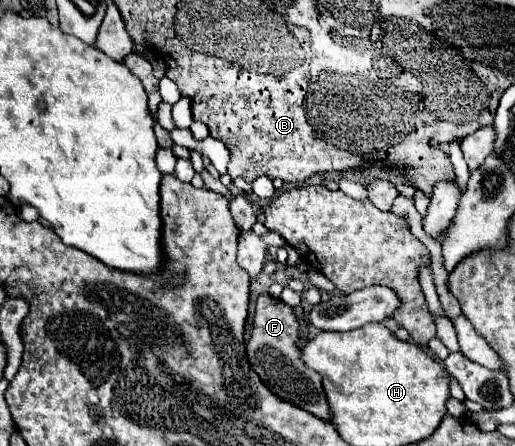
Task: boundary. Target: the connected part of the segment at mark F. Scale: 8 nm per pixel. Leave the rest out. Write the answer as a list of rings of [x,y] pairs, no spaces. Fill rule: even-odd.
[[[260,295],[256,299],[256,313],[254,313],[254,323],[252,323],[252,333],[246,343],[246,355],[250,367],[260,375],[262,383],[278,395],[282,401],[288,401],[320,419],[330,421],[332,419],[332,409],[328,405],[324,387],[322,387],[322,377],[320,373],[312,371],[304,361],[302,361],[302,351],[296,345],[298,341],[298,319],[294,315],[294,309],[288,307],[284,301],[272,297],[272,295]]]

